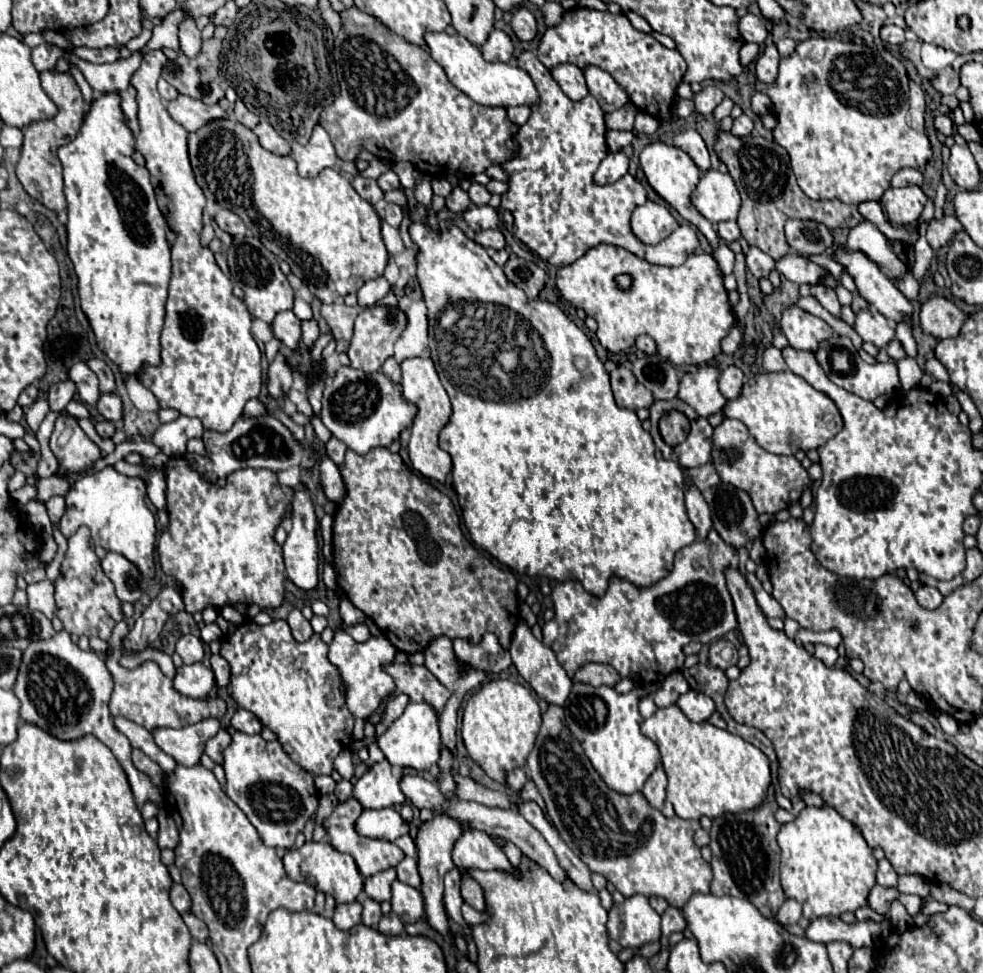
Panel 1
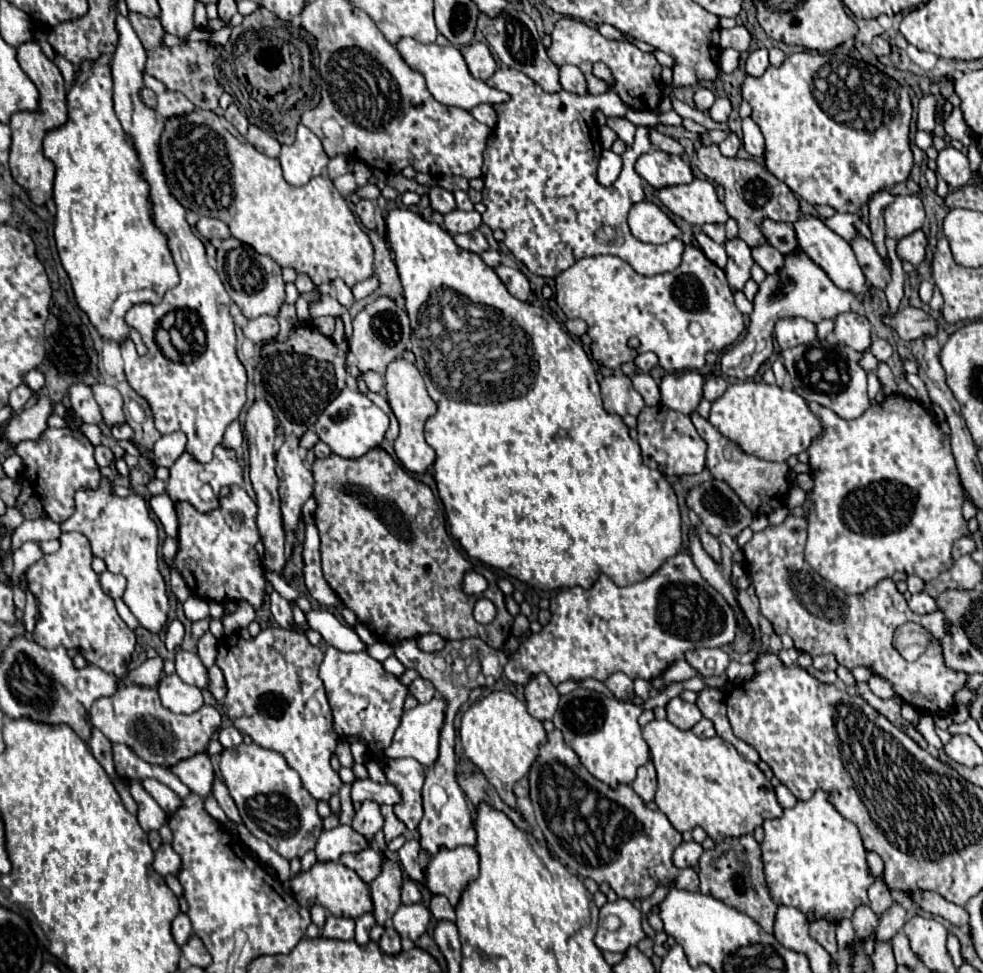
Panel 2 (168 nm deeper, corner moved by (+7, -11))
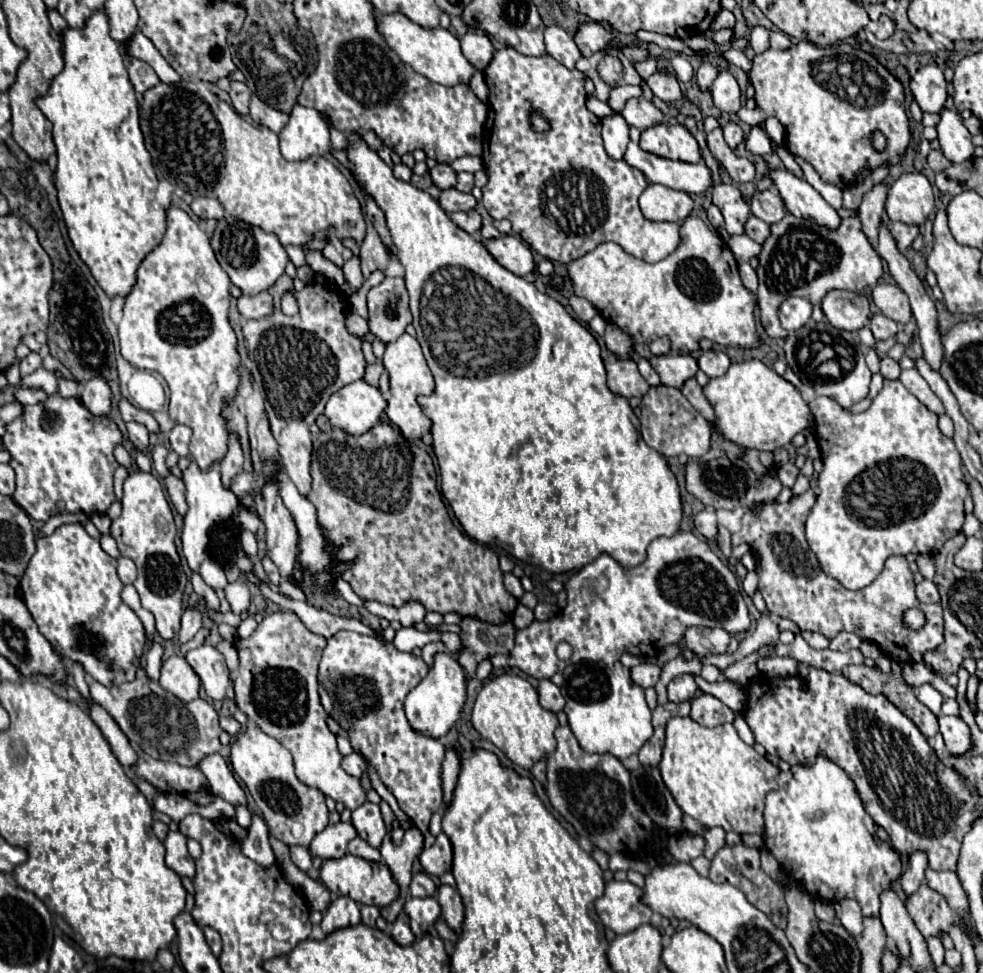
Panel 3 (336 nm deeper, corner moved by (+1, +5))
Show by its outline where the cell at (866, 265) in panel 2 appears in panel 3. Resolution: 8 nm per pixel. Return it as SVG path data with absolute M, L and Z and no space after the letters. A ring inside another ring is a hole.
M882 184L874 186L870 192L864 194L862 204L858 208L858 216L862 222L862 232L866 234L868 242L876 246L878 240L878 226L884 218L884 202L886 202L886 188Z

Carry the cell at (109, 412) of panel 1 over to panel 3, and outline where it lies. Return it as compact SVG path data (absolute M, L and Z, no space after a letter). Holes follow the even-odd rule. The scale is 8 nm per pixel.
M126 422L126 430L128 430L128 436L132 440L132 444L142 450L142 452L148 452L148 430L144 424L138 424L138 422Z

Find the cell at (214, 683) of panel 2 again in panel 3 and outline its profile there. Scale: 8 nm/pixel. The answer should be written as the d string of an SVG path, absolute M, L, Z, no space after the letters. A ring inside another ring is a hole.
M222 640L216 648L218 648L218 652L226 658L226 664L228 664L228 670L230 670L230 678L234 680L236 674L238 674L238 652L236 652L234 642Z

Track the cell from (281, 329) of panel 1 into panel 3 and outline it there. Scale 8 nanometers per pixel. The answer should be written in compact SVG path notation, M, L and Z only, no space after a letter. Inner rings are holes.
M260 292L260 296L240 296L238 298L238 310L246 320L260 320L272 314L274 304L272 296L268 292Z

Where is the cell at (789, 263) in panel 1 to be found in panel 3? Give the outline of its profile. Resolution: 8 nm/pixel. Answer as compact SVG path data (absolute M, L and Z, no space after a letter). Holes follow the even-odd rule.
M750 216L746 222L746 234L756 240L758 244L764 244L764 240L770 236L770 226L766 222L762 222L756 216Z

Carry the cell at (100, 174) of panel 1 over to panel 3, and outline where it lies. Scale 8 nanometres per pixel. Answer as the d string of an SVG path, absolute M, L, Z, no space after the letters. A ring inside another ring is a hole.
M96 12L82 30L68 28L62 34L62 46L64 70L52 82L48 96L36 100L42 114L54 124L54 142L58 150L58 170L54 178L58 188L58 204L64 214L68 236L98 286L108 298L126 298L136 284L138 266L166 234L164 208L152 208L150 204L158 188L156 168L144 146L134 86L128 80L120 46L110 38L106 14Z

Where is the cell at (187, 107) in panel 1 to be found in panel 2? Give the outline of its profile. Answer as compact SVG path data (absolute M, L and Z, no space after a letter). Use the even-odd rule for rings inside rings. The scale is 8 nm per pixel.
M144 72L144 84L156 92L156 98L158 98L156 112L158 112L162 118L182 116L182 114L194 110L194 104L192 104L184 94L180 94L180 92L170 92L162 82L158 82L154 76L150 76L150 74L146 74L146 72Z

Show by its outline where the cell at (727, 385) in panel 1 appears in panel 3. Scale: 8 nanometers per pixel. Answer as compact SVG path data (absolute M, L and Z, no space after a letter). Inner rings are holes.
M708 350L698 356L698 366L708 378L718 378L730 368L730 358L722 350Z

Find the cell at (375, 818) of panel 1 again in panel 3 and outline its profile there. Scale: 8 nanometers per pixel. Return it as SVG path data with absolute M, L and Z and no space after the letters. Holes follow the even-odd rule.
M338 822L326 826L310 844L310 852L314 856L320 856L322 860L328 858L340 858L346 854L346 846L350 840L354 840L356 830L350 822Z

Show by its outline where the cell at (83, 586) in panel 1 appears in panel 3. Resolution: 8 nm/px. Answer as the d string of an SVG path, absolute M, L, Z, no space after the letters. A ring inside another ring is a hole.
M62 524L52 536L36 540L36 552L20 580L22 600L36 620L40 632L60 648L66 660L78 660L86 672L104 686L118 686L136 676L140 656L146 644L146 632L140 618L120 600L124 584L116 576L116 560L110 558L80 524Z

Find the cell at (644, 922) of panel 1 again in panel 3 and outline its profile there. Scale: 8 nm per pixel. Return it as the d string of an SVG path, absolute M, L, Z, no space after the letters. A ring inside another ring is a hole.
M628 880L608 882L604 896L596 900L596 912L602 924L616 934L632 932L640 924L648 924L654 912L642 902L642 894L642 888Z

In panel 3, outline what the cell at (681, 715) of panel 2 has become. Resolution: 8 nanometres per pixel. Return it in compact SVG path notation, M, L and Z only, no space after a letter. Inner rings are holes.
M682 674L676 676L670 684L668 684L668 700L670 702L690 702L696 694L698 686L694 682L694 678L690 674Z

